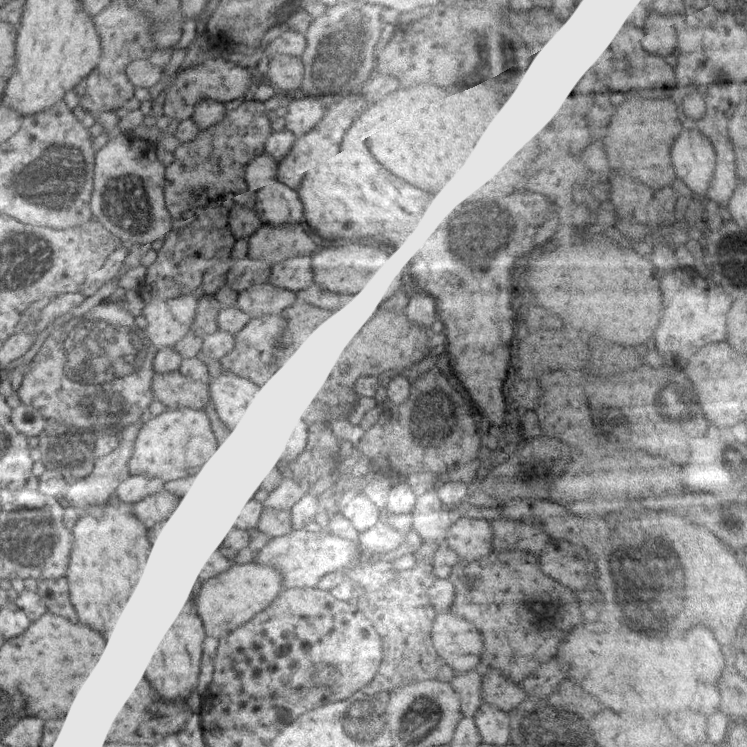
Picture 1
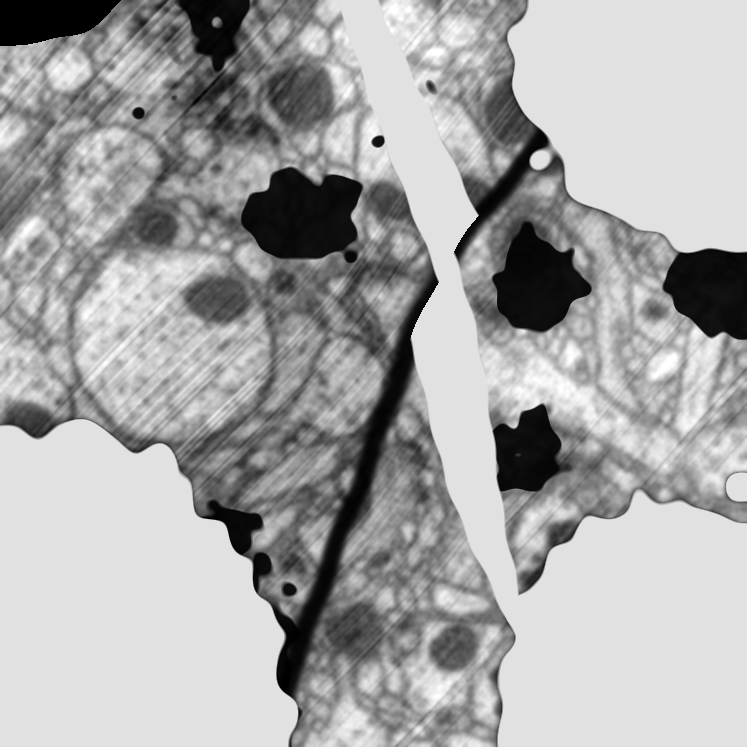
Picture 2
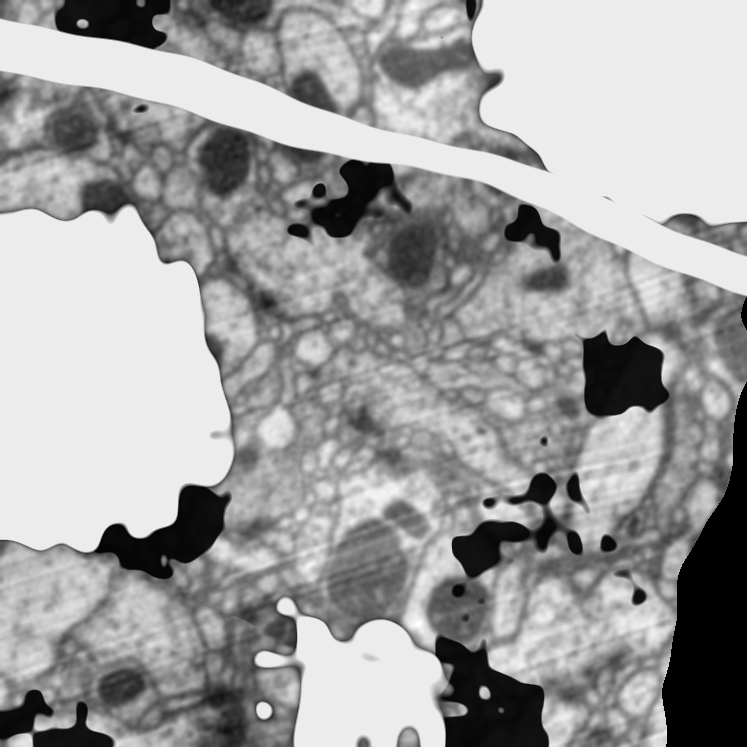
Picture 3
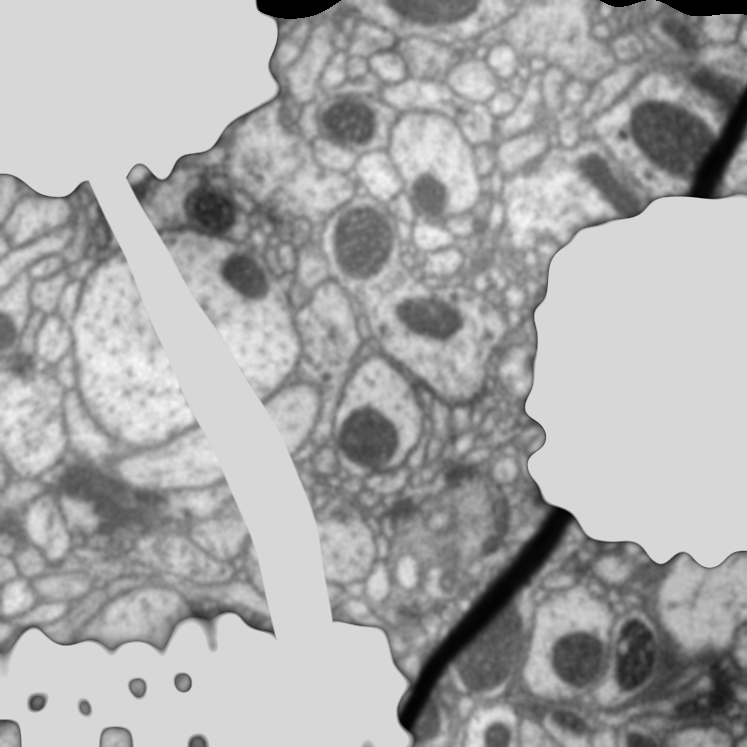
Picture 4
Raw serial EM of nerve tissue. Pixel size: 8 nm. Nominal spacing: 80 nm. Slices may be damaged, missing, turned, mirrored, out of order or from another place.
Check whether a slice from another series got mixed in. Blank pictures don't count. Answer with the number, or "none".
1

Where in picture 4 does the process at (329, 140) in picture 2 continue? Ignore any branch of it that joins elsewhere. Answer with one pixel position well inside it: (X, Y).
(375, 171)

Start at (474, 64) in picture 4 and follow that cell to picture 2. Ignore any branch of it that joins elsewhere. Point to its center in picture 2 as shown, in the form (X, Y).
(458, 30)

